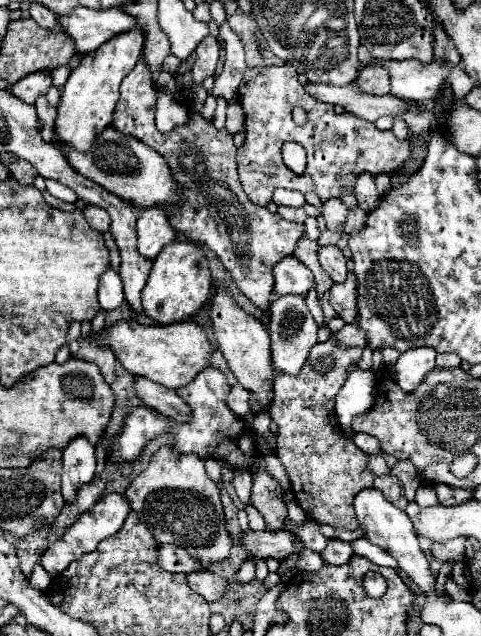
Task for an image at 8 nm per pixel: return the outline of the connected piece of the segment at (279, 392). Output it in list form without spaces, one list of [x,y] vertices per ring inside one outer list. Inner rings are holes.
[[[334,335],[326,343],[316,343],[306,367],[302,367],[302,375],[290,377],[280,373],[274,377],[274,399],[270,403],[272,421],[278,425],[276,451],[288,471],[298,505],[312,521],[346,531],[358,529],[352,509],[354,495],[362,487],[372,487],[374,479],[374,473],[366,469],[366,453],[340,433],[334,415],[336,395],[348,377],[348,367],[358,363],[360,357],[362,347],[334,347]],[[326,357],[330,357],[334,365],[326,371],[316,371],[312,363]]]

